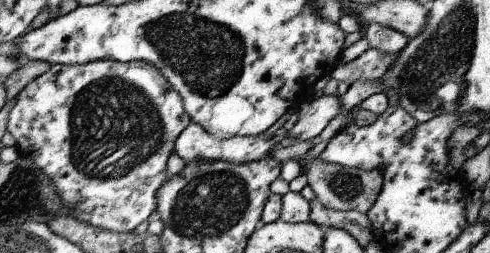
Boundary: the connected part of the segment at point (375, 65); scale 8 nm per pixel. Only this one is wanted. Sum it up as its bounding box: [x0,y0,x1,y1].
[331,49,397,83]

